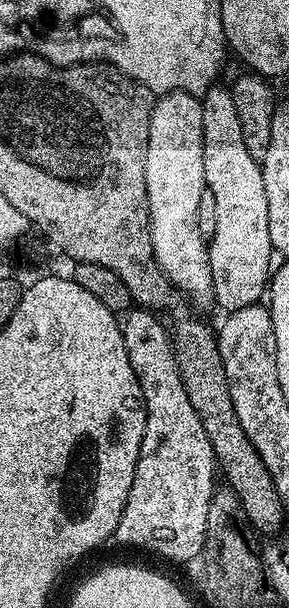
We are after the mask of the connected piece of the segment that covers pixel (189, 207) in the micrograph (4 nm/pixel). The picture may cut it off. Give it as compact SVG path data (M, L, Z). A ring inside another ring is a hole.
M171 91L157 100L148 129L148 161L144 161L148 185L150 236L156 261L171 283L195 308L214 303L212 265L207 236L202 236L204 218L200 193L207 191L204 177L202 100L183 91Z

